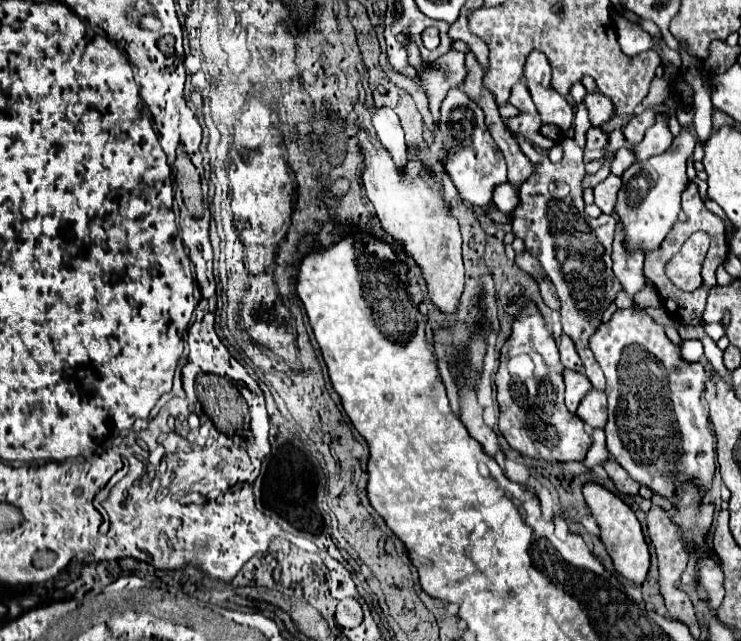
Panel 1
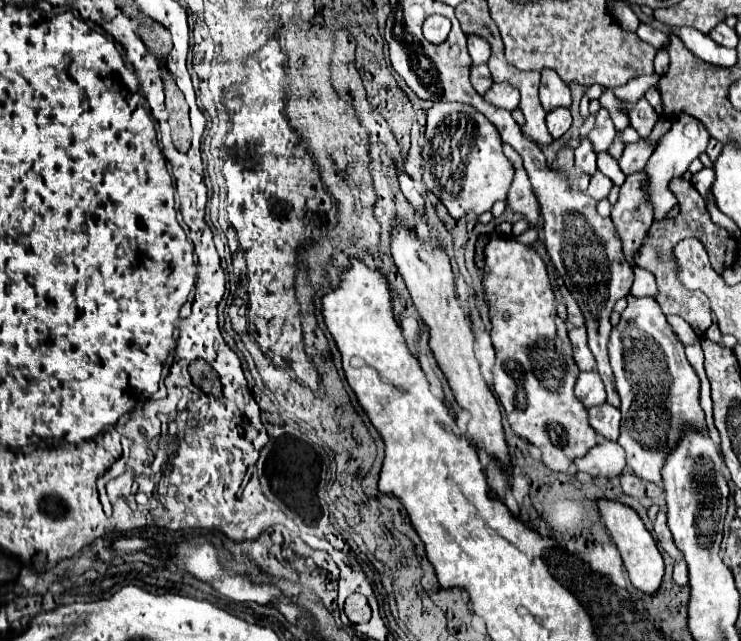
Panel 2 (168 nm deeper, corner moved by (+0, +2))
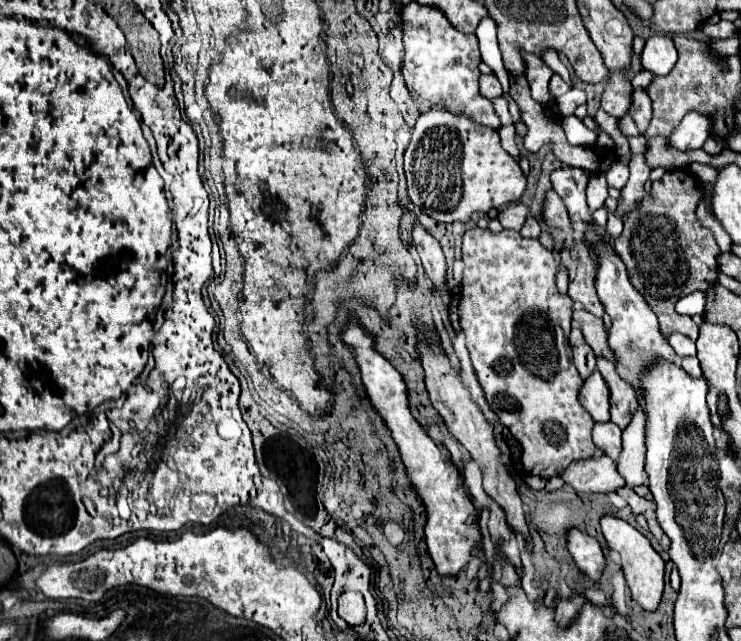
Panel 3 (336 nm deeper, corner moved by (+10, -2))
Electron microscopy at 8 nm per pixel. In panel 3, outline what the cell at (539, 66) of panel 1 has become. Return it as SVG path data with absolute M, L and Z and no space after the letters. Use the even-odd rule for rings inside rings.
M553 73L551 83L549 83L549 91L551 91L553 97L559 97L559 95L563 95L563 93L569 91L569 85L567 85L567 83L557 75L557 73Z

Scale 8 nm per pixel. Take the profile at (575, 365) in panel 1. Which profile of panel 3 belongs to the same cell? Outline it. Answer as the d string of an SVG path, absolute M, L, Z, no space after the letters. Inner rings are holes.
M579 327L571 329L569 343L573 349L573 363L575 363L577 371L581 373L581 377L587 379L597 369L597 357L593 353L593 349L587 345L587 341L583 339L583 333Z

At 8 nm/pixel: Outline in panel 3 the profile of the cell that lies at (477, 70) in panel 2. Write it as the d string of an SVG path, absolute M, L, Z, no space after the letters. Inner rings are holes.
M481 75L479 83L481 83L481 95L487 97L487 99L495 99L495 97L503 95L501 83L497 81L495 75Z

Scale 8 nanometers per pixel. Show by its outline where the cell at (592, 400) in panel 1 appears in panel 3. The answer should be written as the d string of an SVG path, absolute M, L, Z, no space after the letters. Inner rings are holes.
M595 423L593 427L593 441L599 449L605 451L605 455L609 455L611 459L617 461L619 453L621 453L621 429L617 425L609 423Z

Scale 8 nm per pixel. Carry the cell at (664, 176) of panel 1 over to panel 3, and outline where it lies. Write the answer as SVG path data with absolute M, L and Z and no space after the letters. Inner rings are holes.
M689 111L679 127L673 131L673 137L669 139L671 147L677 147L681 151L687 149L701 149L707 137L711 135L711 121L699 111Z

